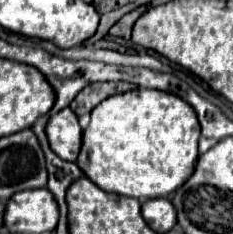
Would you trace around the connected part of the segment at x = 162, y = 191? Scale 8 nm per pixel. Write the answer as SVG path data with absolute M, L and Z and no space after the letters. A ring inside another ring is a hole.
M133 89L113 95L91 111L77 159L81 171L103 191L135 199L169 197L195 169L199 119L189 103L157 89Z

